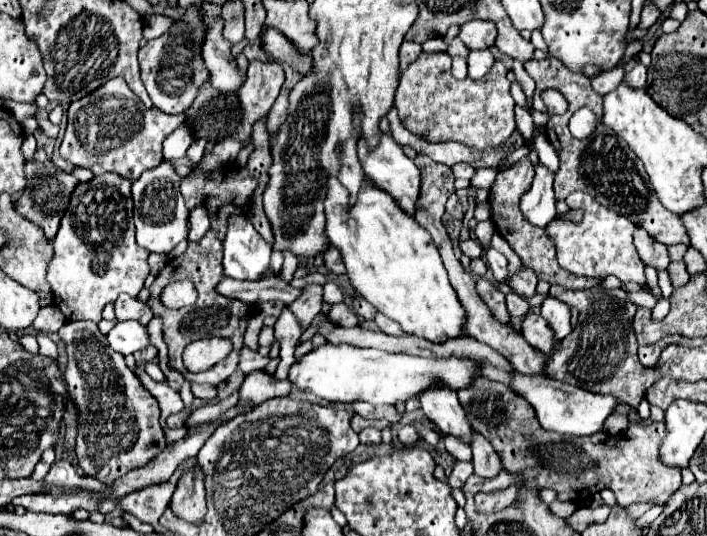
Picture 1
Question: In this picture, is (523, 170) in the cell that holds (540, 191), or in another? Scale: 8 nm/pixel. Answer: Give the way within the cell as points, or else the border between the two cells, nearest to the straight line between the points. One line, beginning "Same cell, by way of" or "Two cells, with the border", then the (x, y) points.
Two cells, with the border (534, 166), (534, 180), (531, 189), (521, 198), (520, 209), (523, 213), (523, 216), (532, 225), (540, 226), (541, 228), (546, 228)

